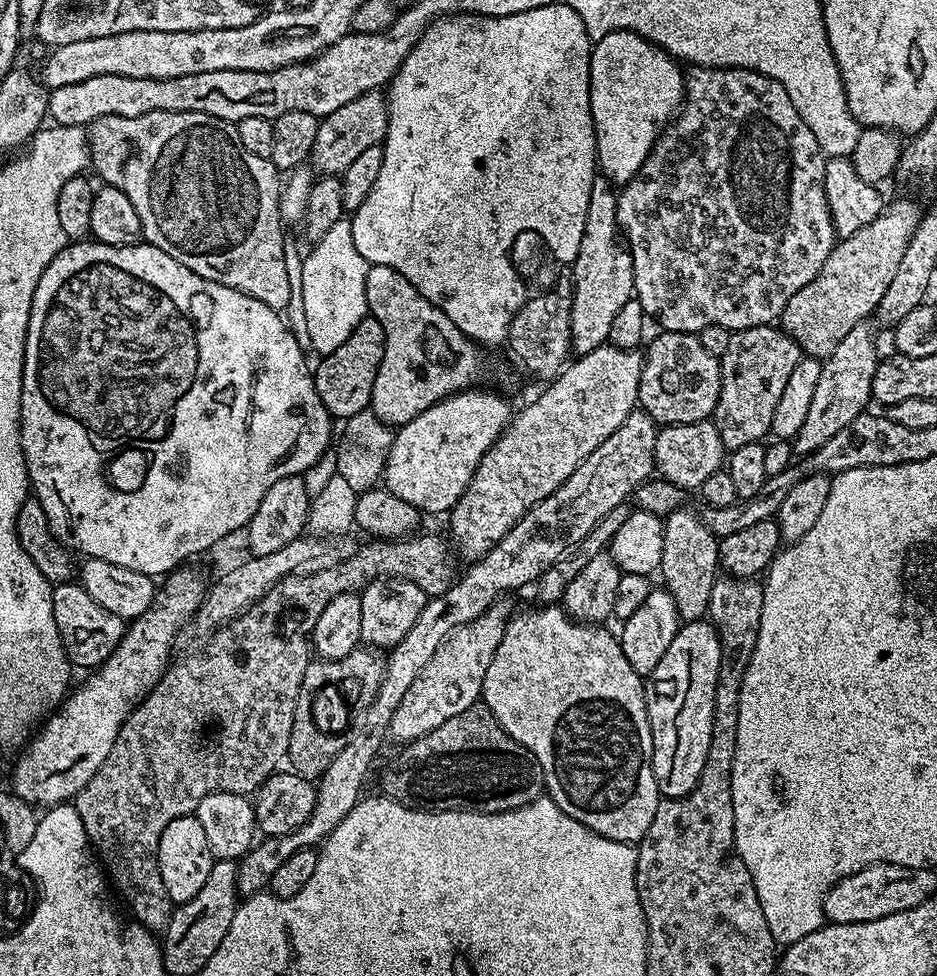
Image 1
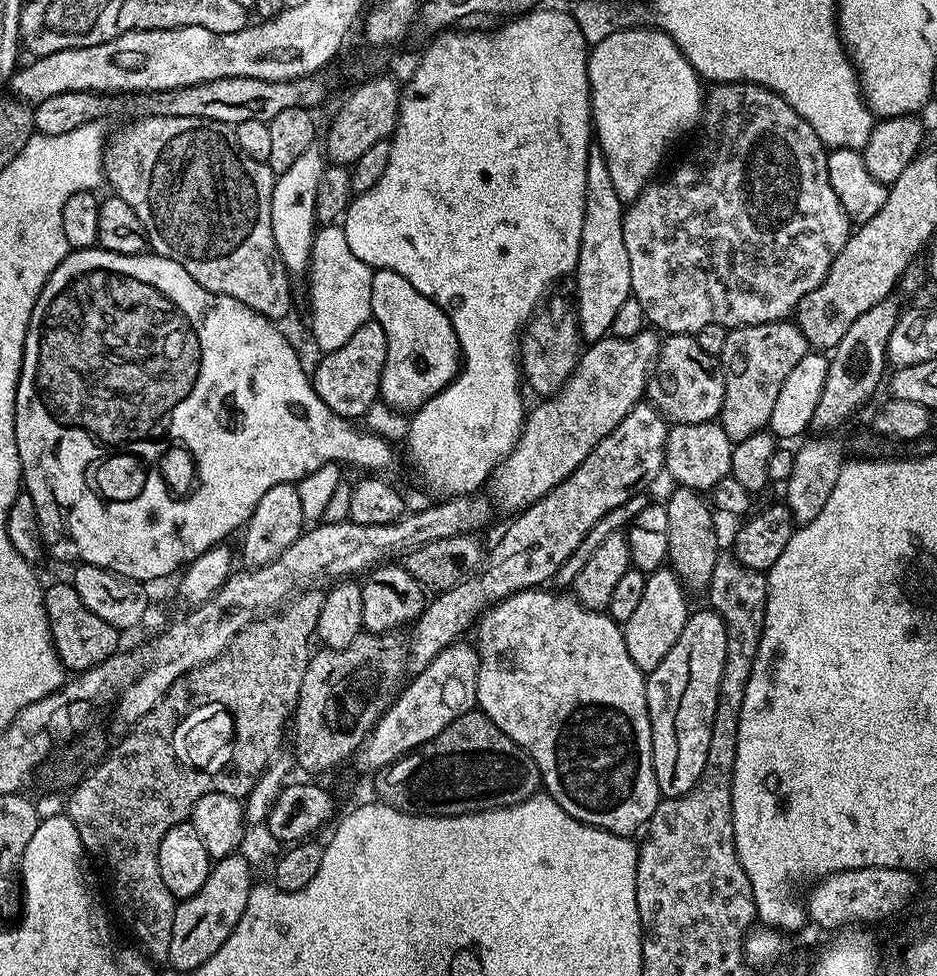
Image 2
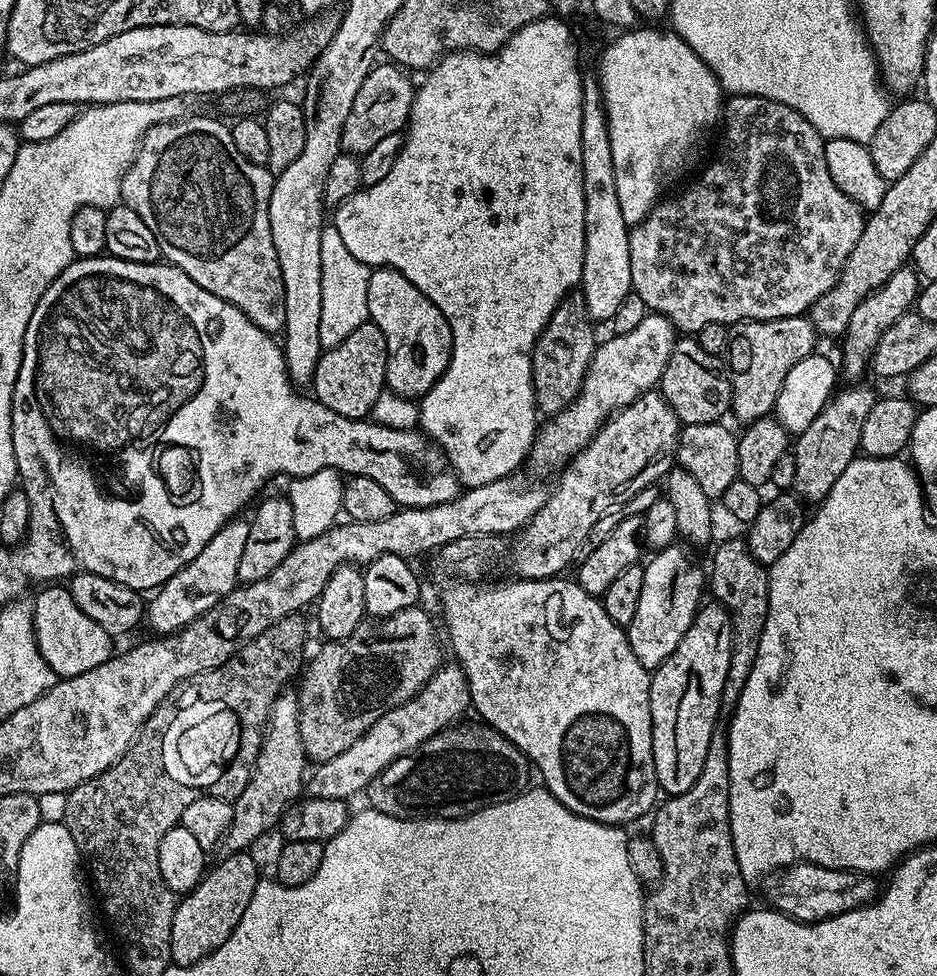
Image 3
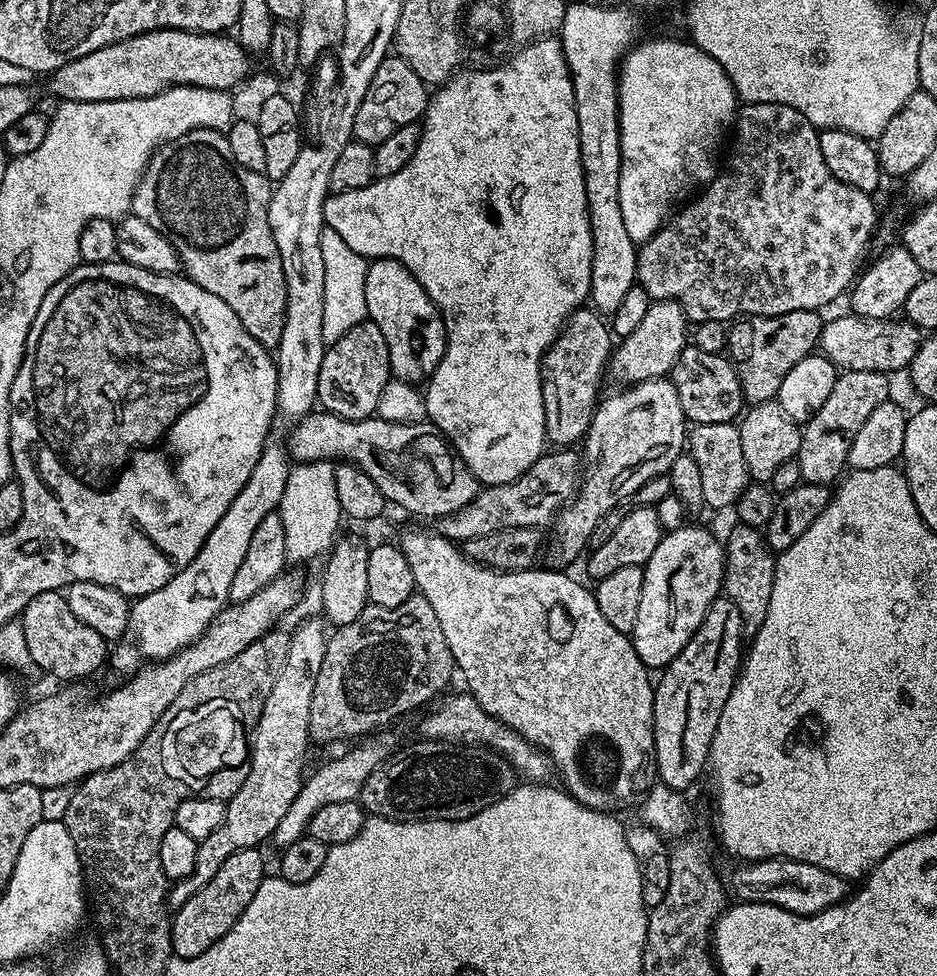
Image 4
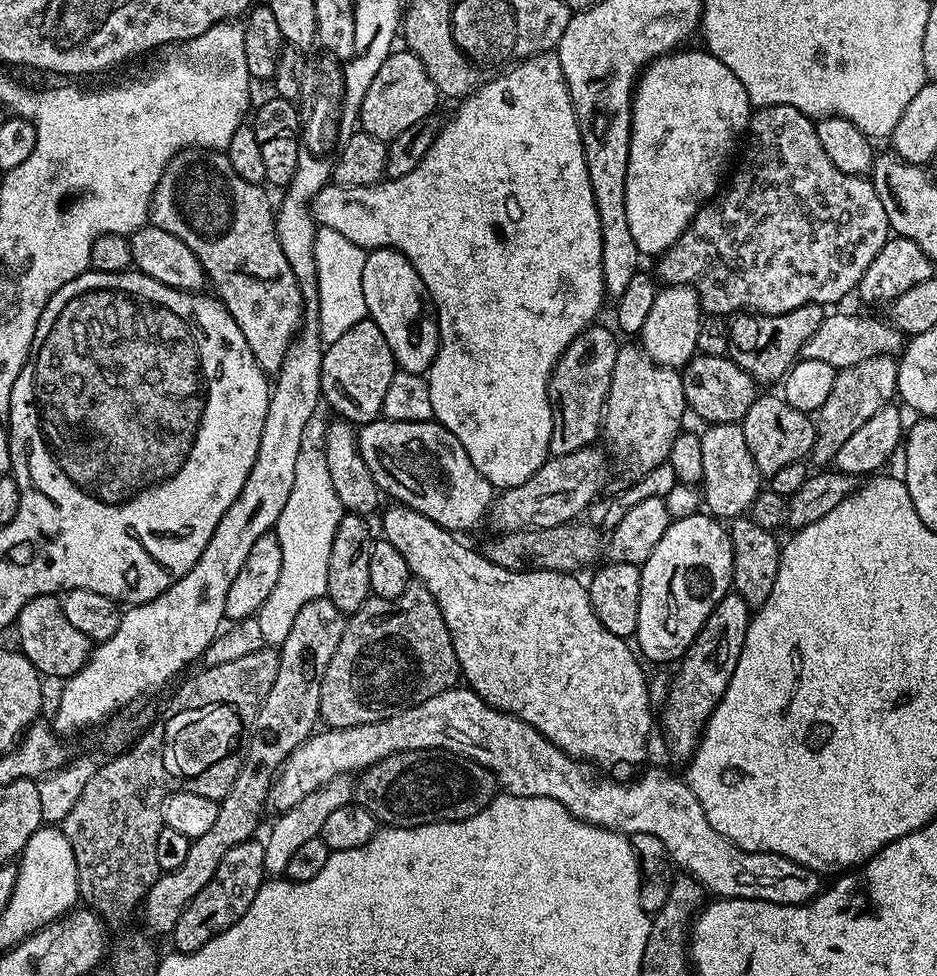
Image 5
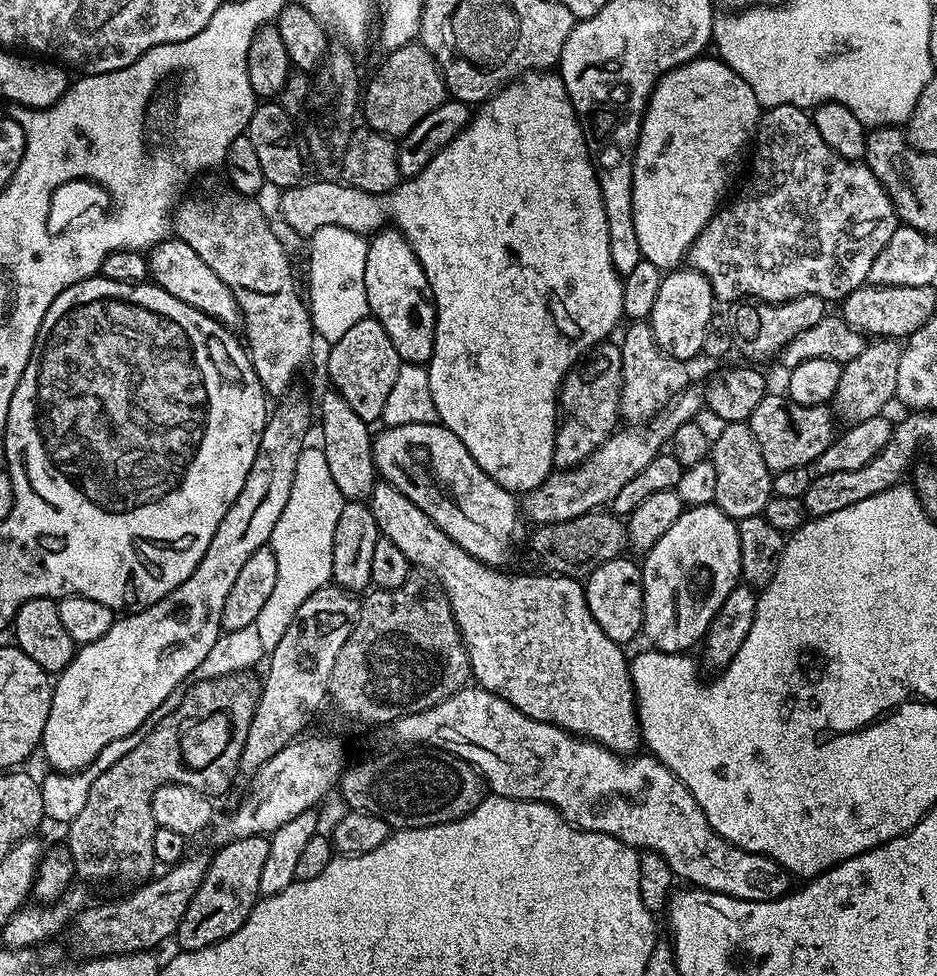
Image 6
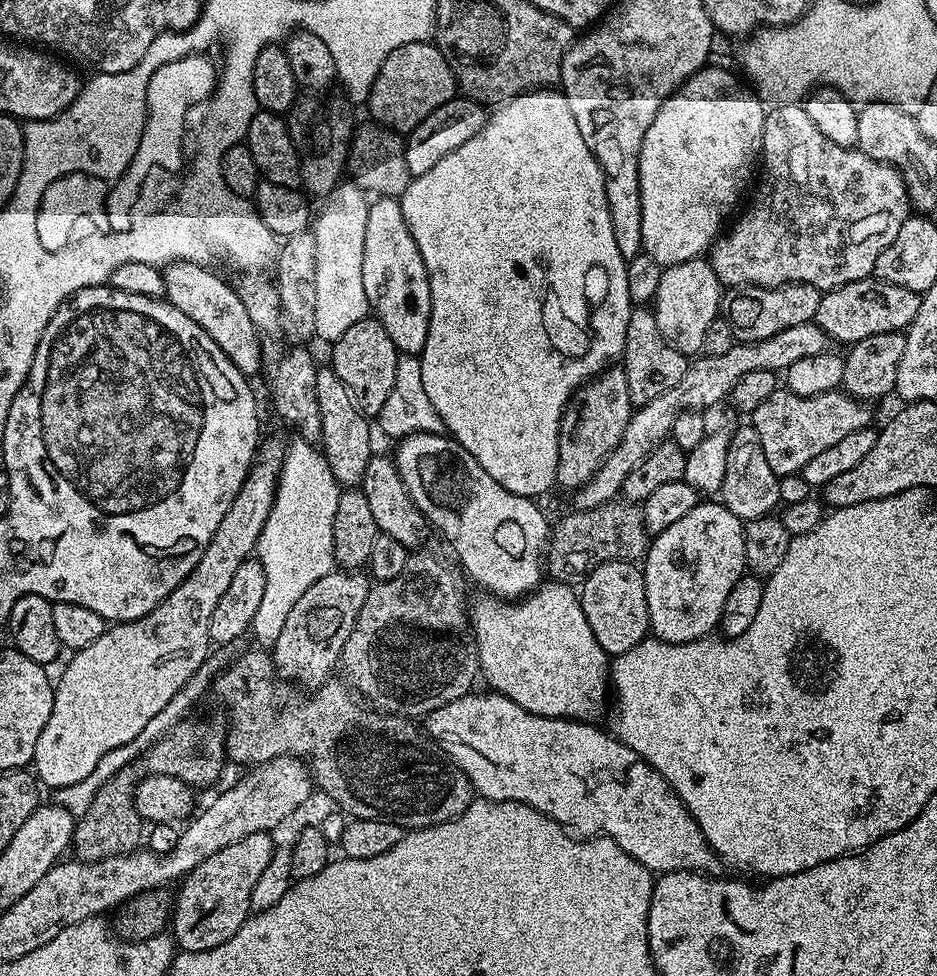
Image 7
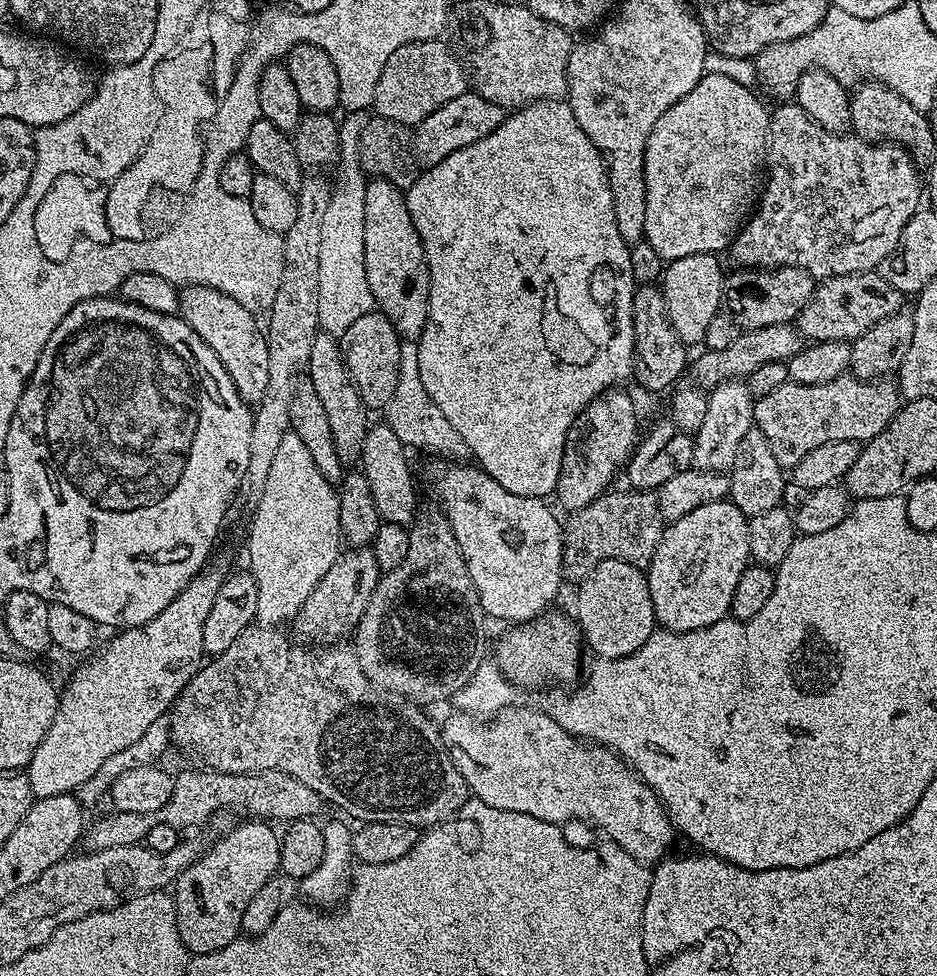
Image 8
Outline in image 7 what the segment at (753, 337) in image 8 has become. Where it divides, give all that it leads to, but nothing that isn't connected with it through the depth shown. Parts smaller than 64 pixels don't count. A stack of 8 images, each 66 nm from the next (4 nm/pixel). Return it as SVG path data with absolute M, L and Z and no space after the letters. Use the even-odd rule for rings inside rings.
M809 322L790 326L758 342L737 342L727 354L697 355L689 363L686 374L682 374L682 382L678 382L678 386L670 386L670 390L658 394L658 398L650 398L650 402L639 405L633 411L630 422L626 422L626 434L622 434L618 446L614 446L614 450L604 459L599 470L582 487L571 493L571 507L576 510L593 508L617 499L623 493L626 477L642 463L646 454L650 454L654 446L671 437L672 423L674 418L678 418L678 414L709 410L708 408L714 407L719 400L727 401L736 383L746 378L746 374L754 374L754 370L770 370L780 374L794 366L798 358L811 358L819 352L829 351L829 348L828 335L815 322Z

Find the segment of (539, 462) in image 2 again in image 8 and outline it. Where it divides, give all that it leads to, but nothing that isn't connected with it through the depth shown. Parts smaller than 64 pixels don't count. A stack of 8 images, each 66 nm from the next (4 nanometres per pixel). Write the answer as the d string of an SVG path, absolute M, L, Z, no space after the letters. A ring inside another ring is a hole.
M708 252L689 254L677 260L667 261L662 277L662 287L666 298L666 314L670 318L670 326L674 326L678 338L686 346L699 345L703 341L706 329L710 327L710 321L714 319L714 314L721 311L726 272L720 269L719 259L721 257L717 253Z

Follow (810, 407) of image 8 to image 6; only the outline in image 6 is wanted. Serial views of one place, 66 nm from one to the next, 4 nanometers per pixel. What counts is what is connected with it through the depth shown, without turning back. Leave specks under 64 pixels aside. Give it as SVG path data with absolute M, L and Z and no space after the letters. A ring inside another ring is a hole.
M780 394L780 396L764 395L762 402L758 402L758 406L746 422L752 427L754 438L758 438L762 458L766 458L766 466L774 474L782 470L808 468L815 465L822 450L826 450L826 446L832 444L838 432L837 421L834 419L831 407L823 404L802 406L798 402L788 399L784 394Z

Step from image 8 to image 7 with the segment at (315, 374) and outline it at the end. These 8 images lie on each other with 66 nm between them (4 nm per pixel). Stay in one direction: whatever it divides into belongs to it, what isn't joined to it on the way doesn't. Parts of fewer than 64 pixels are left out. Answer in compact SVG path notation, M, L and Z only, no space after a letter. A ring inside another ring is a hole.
M320 366L316 369L318 378L318 410L322 414L322 451L324 462L330 466L332 478L344 488L354 488L363 485L366 466L370 466L370 458L374 454L372 448L373 425L354 402L350 390L338 378L330 366Z

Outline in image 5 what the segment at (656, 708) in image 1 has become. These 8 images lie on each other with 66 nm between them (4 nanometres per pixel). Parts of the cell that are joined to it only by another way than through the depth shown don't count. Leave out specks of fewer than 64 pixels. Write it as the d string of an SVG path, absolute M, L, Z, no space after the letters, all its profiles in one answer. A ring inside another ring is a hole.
M734 590L722 597L718 606L710 610L710 618L698 630L694 642L684 651L679 661L672 684L667 685L664 704L664 740L668 748L681 762L692 759L696 747L700 745L700 735L708 724L710 714L726 694L726 686L738 666L746 630L750 619L748 604Z

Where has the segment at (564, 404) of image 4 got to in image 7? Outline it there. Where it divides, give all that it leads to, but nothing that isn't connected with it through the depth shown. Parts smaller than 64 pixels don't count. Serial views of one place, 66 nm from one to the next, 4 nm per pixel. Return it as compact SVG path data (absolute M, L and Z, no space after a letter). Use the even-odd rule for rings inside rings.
M609 366L579 385L573 391L558 425L555 483L567 490L582 487L599 470L614 446L618 446L622 434L626 434L626 422L630 422L633 411L623 367Z

